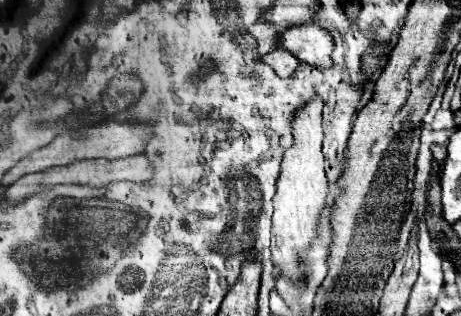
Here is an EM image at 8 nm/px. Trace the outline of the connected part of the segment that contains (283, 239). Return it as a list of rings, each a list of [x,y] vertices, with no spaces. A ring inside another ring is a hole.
[[[316,97],[304,109],[300,109],[294,121],[294,145],[284,153],[282,171],[274,195],[272,217],[272,265],[282,277],[286,277],[296,289],[306,283],[306,263],[302,253],[310,251],[312,241],[318,237],[318,223],[328,197],[328,177],[324,173],[322,155],[322,101]]]

